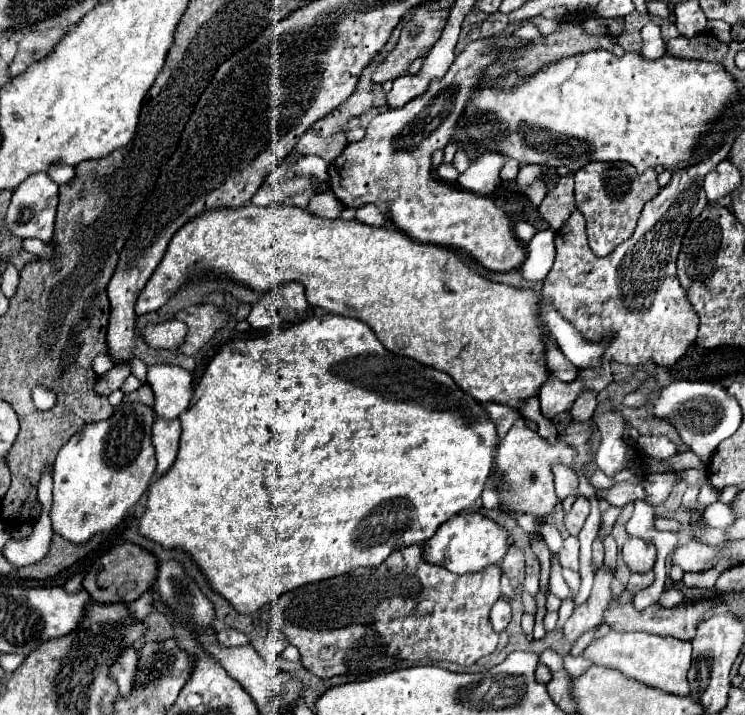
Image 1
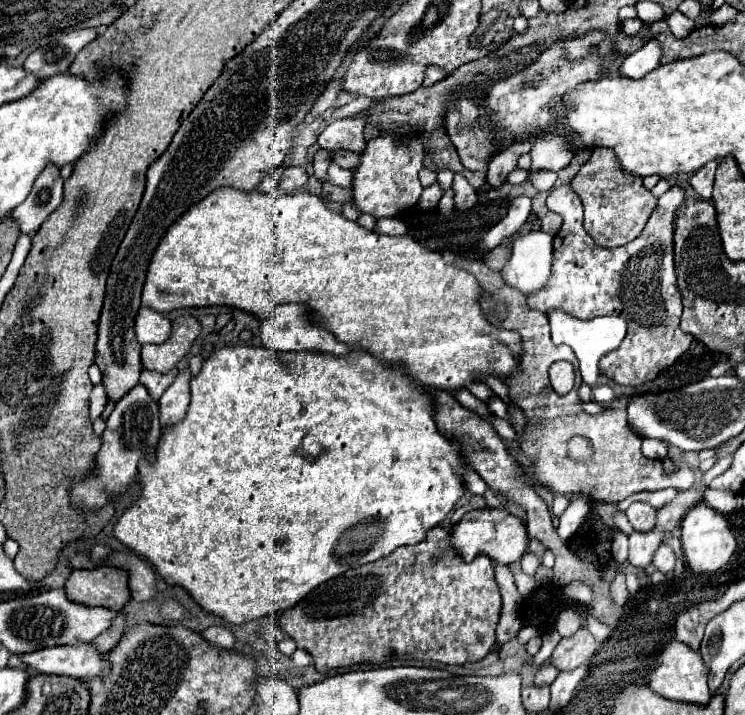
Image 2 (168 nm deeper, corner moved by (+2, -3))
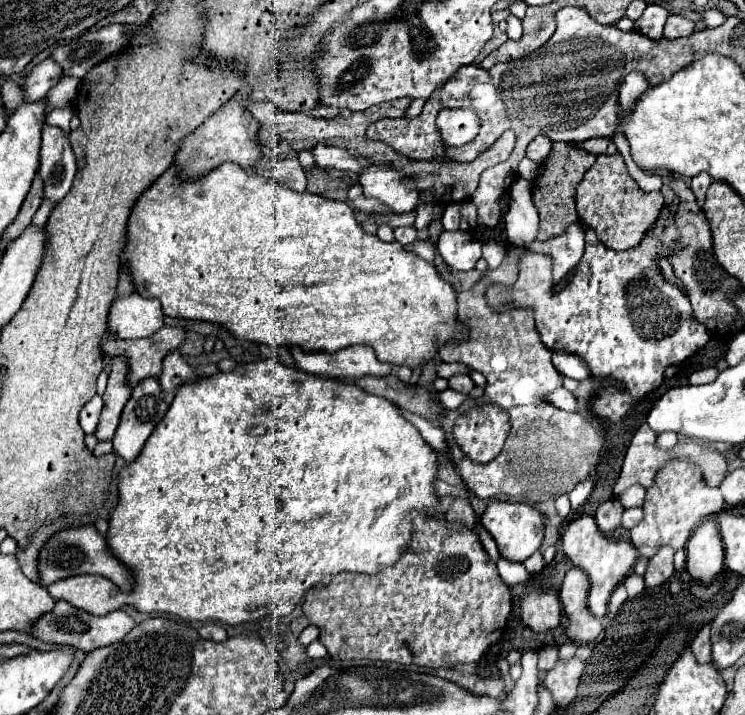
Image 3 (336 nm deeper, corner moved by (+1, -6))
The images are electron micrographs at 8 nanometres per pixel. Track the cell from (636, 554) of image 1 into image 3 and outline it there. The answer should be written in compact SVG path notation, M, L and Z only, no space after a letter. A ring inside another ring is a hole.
M679 459L669 461L669 465L665 465L661 473L657 473L657 483L647 489L647 497L643 505L645 517L639 525L631 529L631 543L637 549L637 553L647 559L651 559L657 553L657 549L663 545L669 545L673 549L683 549L689 539L689 533L693 533L693 529L705 517L721 513L723 507L725 501L719 489L707 487L695 465Z

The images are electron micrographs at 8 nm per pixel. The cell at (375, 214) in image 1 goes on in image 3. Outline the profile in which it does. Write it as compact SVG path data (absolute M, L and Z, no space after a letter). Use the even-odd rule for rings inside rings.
M397 227L393 233L395 233L395 241L399 241L401 245L409 245L417 239L417 229L415 227Z

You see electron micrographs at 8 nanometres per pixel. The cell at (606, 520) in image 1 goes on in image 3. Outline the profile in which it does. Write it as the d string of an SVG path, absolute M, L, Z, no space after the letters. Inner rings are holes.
M627 509L623 513L623 527L633 529L643 519L643 509Z

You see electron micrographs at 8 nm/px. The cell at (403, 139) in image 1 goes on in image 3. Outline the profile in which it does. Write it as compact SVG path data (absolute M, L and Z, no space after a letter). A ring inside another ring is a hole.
M373 163L363 169L359 175L359 183L363 185L365 197L379 199L395 213L413 211L419 199L417 181L387 163Z

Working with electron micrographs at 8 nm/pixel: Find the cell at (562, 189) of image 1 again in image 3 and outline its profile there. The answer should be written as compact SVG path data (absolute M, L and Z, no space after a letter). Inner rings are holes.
M553 143L551 155L543 161L543 171L539 177L533 181L533 201L539 211L539 241L549 241L557 237L567 225L577 223L577 211L575 211L575 199L573 199L573 189L585 175L585 171L595 163L595 155L583 149L577 149L569 143Z

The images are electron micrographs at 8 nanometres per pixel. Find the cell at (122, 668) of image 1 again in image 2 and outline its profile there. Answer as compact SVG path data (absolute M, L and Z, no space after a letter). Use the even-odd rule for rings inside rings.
M92 644L54 646L54 648L36 650L32 654L20 654L18 658L40 674L94 678L108 672L104 654L98 652Z

